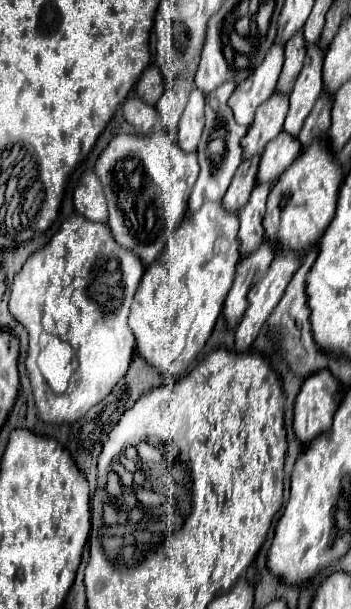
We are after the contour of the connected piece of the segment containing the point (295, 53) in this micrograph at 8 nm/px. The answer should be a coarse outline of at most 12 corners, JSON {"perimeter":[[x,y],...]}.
{"perimeter":[[299,30],[285,44],[277,88],[291,92],[305,60],[305,38]]}

